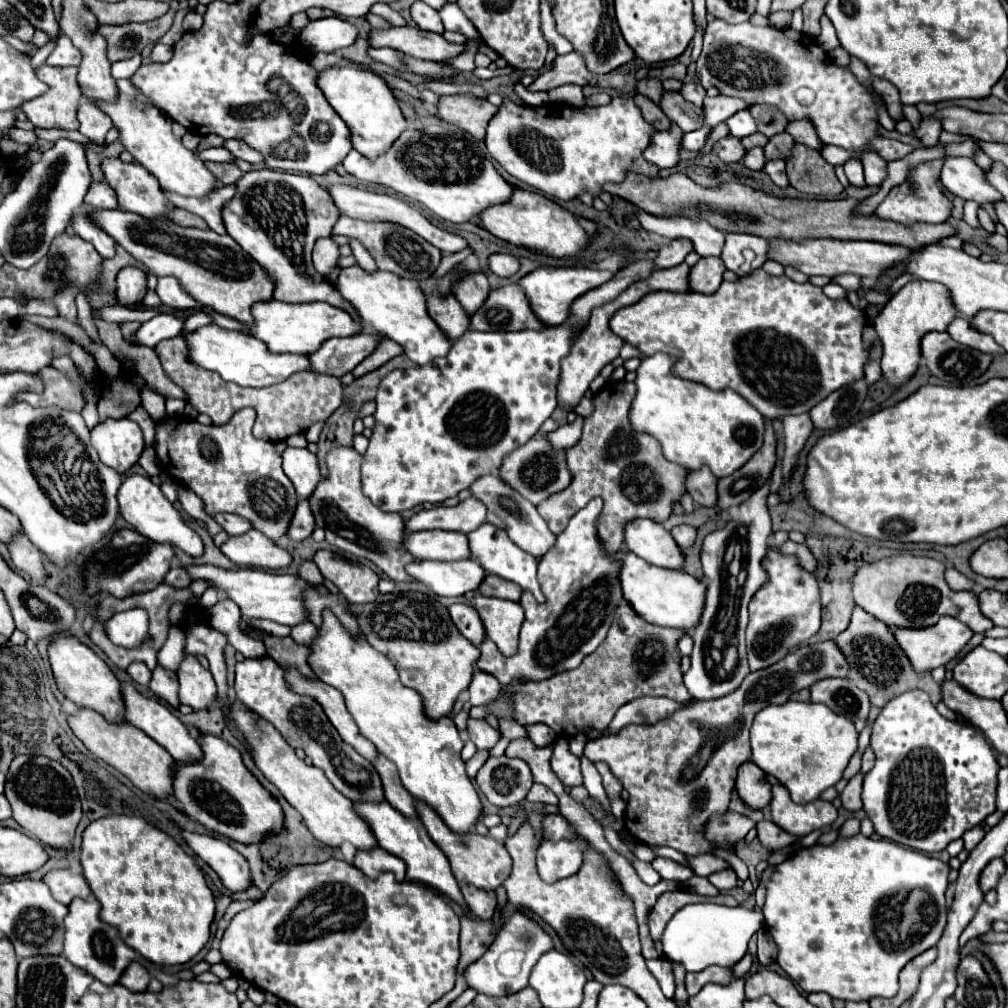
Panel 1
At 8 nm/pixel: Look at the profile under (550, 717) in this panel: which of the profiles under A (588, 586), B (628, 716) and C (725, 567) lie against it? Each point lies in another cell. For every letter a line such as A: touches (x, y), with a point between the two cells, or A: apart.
A: touches (583, 658)
B: touches (644, 696)
C: touches (686, 687)

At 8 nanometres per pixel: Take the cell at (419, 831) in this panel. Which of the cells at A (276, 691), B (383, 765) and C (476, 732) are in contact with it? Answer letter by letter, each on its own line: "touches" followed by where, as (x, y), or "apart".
A: touches (369, 801)
B: touches (397, 810)
C: apart

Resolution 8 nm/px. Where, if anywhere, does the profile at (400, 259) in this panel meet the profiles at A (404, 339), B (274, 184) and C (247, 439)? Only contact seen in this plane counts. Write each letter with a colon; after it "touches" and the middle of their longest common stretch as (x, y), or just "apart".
A: touches (398, 275)
B: touches (335, 224)
C: apart

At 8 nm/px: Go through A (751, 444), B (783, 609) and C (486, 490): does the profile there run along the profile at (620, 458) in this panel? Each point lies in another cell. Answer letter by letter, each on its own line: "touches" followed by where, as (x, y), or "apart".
A: touches (651, 434)
B: apart
C: touches (545, 521)

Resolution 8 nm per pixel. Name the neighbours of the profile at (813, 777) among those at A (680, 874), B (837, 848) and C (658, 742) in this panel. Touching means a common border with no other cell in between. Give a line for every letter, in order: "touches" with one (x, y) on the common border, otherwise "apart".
A: apart
B: apart
C: touches (752, 723)

